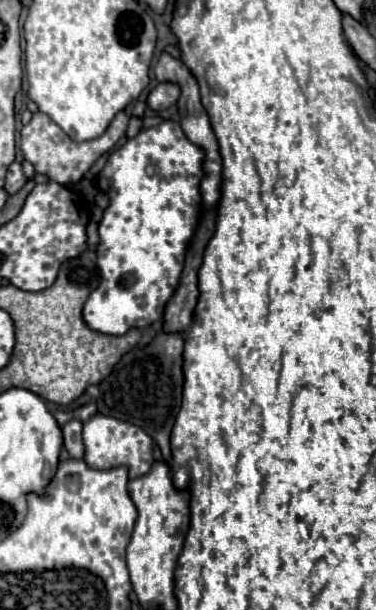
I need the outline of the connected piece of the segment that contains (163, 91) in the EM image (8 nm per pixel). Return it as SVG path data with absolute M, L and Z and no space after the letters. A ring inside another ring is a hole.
M161 82L149 92L147 104L151 106L151 110L163 112L163 110L167 110L171 104L175 104L179 100L179 94L181 94L181 88L177 84Z

